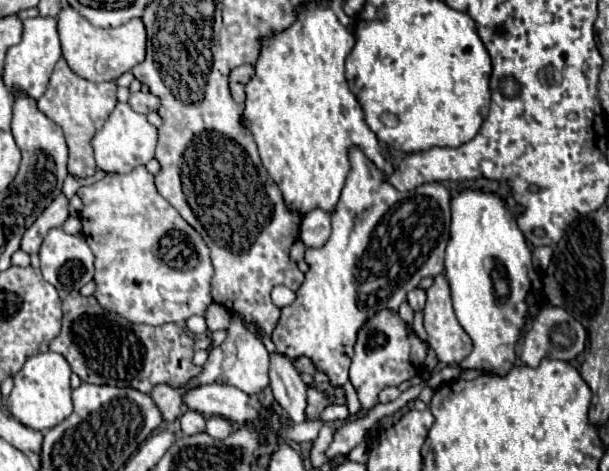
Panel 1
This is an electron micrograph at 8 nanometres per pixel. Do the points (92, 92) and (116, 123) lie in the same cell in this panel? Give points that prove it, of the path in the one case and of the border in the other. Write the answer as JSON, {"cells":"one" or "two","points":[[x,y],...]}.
{"cells":"two","points":[[98,171],[91,140],[95,132],[103,127],[103,124],[105,124],[118,102]]}

